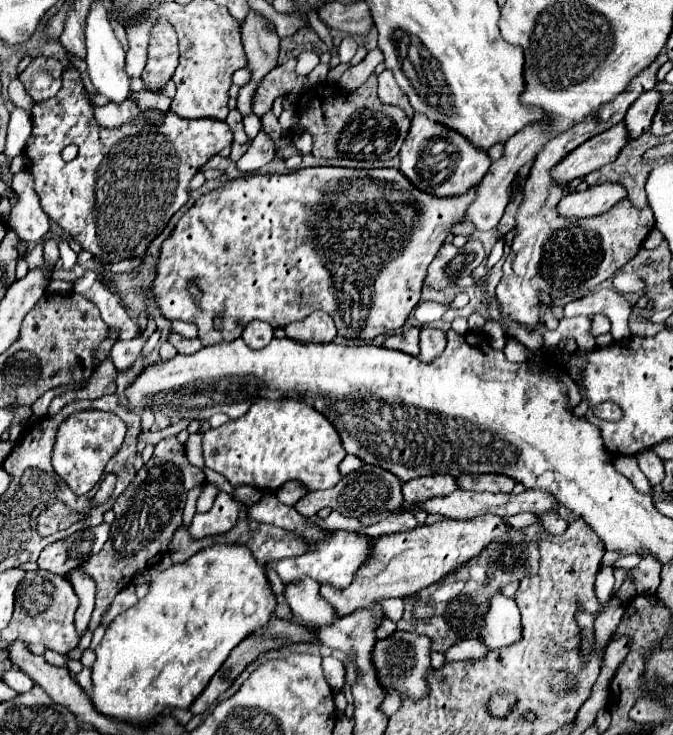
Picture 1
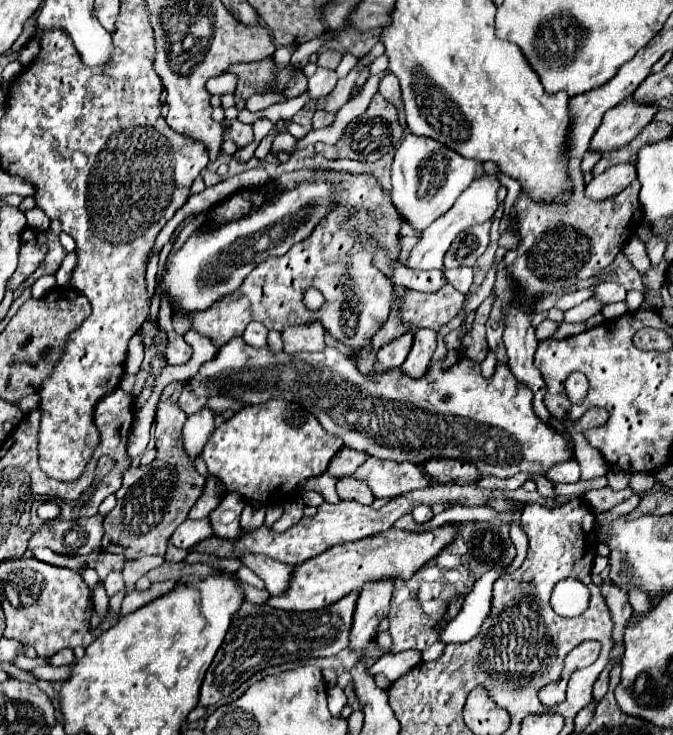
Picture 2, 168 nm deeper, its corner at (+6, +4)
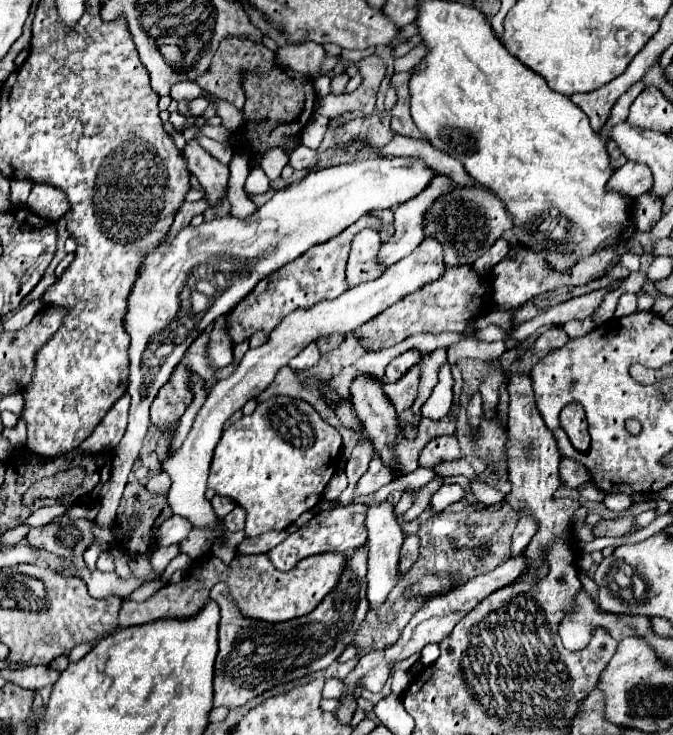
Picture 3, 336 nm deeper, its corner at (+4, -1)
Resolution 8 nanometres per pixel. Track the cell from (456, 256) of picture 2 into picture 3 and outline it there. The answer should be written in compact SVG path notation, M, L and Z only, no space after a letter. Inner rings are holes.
M454 186L450 192L436 198L428 214L424 216L424 238L432 238L436 234L436 240L444 248L444 264L446 266L458 266L458 264L472 264L482 254L490 250L490 246L512 228L512 220L508 218L504 204L496 194L488 192L480 186Z

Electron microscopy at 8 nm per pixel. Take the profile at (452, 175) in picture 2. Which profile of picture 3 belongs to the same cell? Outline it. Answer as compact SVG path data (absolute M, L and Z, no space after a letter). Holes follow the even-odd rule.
M436 174L436 178L430 182L428 190L424 190L424 194L412 198L412 202L406 202L404 206L398 206L394 216L396 216L396 232L390 240L386 240L376 256L376 262L382 266L392 266L398 260L402 260L404 256L408 256L420 242L422 242L422 222L424 222L424 214L426 210L432 206L434 198L448 192L450 180L442 178L440 174Z

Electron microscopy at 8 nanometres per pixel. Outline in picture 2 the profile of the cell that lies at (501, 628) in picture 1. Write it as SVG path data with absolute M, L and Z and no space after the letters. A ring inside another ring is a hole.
M506 565L490 573L484 573L484 577L476 581L474 589L464 599L462 611L444 629L440 637L444 643L466 643L480 635L482 625L490 617L492 609L492 583L504 569Z

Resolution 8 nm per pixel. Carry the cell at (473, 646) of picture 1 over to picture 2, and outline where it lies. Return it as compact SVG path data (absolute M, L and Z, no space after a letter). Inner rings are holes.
M438 641L438 643L434 643L432 647L428 647L428 649L422 651L422 659L424 659L424 661L438 661L438 659L442 657L444 649L446 649L446 643Z

